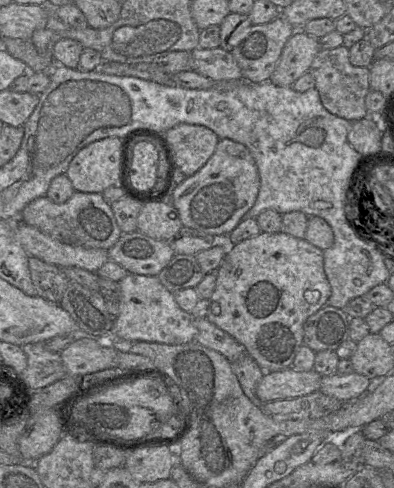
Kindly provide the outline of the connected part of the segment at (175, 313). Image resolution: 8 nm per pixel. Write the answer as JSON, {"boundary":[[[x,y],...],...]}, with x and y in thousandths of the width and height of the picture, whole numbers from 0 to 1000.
{"boundary":[[[327,559],[299,576],[299,582],[302,643],[284,670],[292,689],[317,697],[424,707],[472,705],[495,697],[497,670],[490,645],[452,627],[439,600],[414,586],[398,566]]]}

